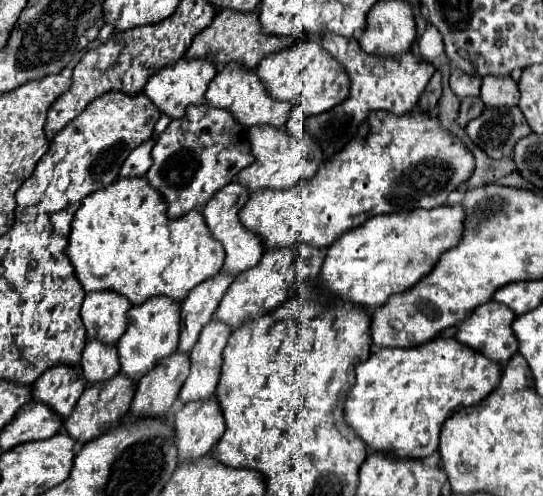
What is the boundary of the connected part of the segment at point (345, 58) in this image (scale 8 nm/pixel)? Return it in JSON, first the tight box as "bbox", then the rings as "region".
{"bbox":[306,34,434,158],"region":[[[334,34],[324,36],[322,48],[344,68],[344,72],[350,78],[350,94],[348,98],[336,106],[334,110],[328,110],[318,116],[306,118],[306,134],[308,138],[314,138],[314,142],[322,148],[324,158],[332,158],[336,152],[344,148],[360,128],[360,122],[368,120],[370,112],[392,112],[396,116],[408,114],[416,110],[420,96],[426,90],[428,80],[434,74],[434,66],[420,56],[414,54],[402,54],[396,58],[378,58],[370,56],[364,50],[360,50],[356,38],[340,38]]]}

